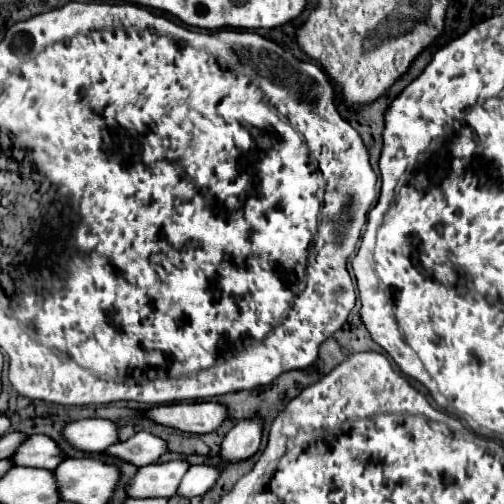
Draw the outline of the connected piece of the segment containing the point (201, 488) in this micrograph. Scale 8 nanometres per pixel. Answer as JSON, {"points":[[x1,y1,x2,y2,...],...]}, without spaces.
{"points":[[190,466,186,476,182,476,182,484,178,486,178,496,192,498,192,496,204,496,210,486,216,482,220,470,212,466]]}

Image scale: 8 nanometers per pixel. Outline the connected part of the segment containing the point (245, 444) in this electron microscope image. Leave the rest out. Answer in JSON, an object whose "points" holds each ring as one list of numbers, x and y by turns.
{"points":[[260,418,238,422,220,444,220,460,222,464,236,464,254,456,260,448,262,438,262,422]]}

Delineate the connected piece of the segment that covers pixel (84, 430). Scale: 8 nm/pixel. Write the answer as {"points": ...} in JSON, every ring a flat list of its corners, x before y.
{"points":[[76,420,64,426,64,440,80,452,102,452,118,442,116,426,110,420]]}

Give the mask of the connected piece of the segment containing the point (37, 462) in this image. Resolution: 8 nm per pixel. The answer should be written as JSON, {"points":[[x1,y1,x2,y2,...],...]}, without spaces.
{"points":[[28,436,26,444,14,452,10,462,14,466,28,466,28,468,44,468,54,470,62,462,62,452,56,442,48,436]]}

